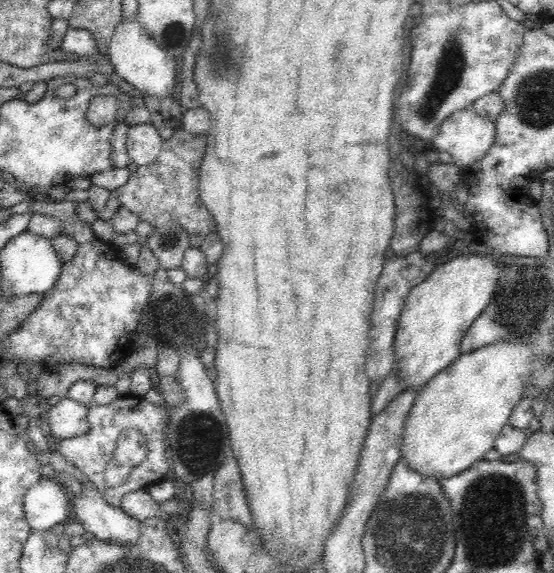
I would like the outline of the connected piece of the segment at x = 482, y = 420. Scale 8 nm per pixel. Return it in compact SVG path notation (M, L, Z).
M494 342L474 352L461 354L450 366L435 374L417 391L414 404L408 411L402 430L401 459L414 472L425 478L448 478L464 472L478 462L496 443L502 427L508 422L511 410L521 399L524 386L533 371L533 349L526 342Z

